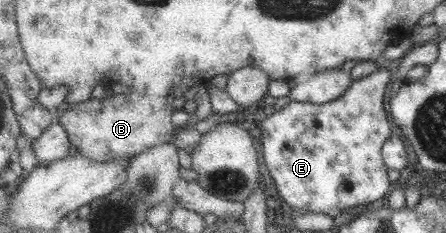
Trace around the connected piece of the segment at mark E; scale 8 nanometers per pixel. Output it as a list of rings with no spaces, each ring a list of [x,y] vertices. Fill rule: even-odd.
[[[382,62],[376,70],[362,80],[352,80],[350,87],[339,99],[322,105],[291,100],[287,106],[277,110],[270,117],[262,118],[266,166],[281,198],[292,210],[333,215],[379,204],[390,187],[381,148],[390,138],[389,115],[384,111],[386,107],[384,89],[390,83],[388,67],[393,65],[393,62]]]

